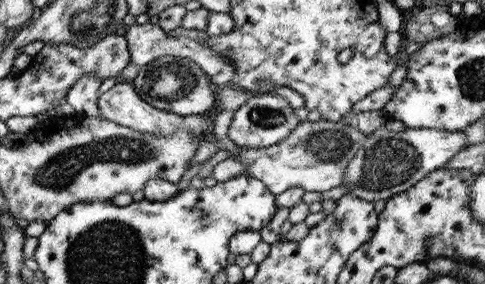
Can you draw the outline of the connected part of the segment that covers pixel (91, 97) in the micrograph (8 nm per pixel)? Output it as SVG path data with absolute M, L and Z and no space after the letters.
M86 73L76 80L65 93L63 100L74 108L76 116L84 114L88 117L94 117L99 115L96 107L96 98L98 97L96 90L100 82L101 80L96 75Z

